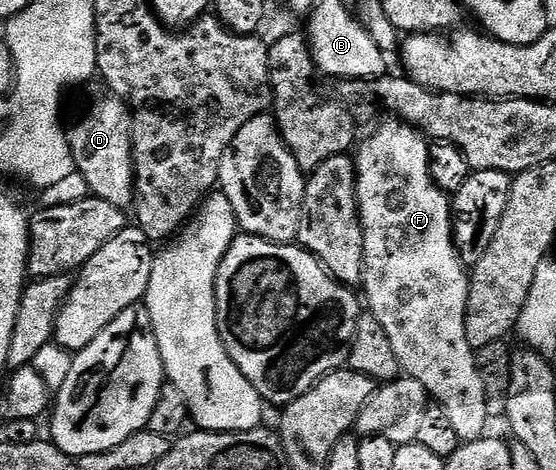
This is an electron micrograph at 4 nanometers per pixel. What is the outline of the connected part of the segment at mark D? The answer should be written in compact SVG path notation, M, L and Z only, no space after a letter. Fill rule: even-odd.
M100 86L97 92L85 94L80 121L70 128L76 170L82 174L82 178L86 178L89 193L106 202L114 202L114 206L125 210L133 207L138 179L132 146L133 119L128 103L108 91L107 87Z

